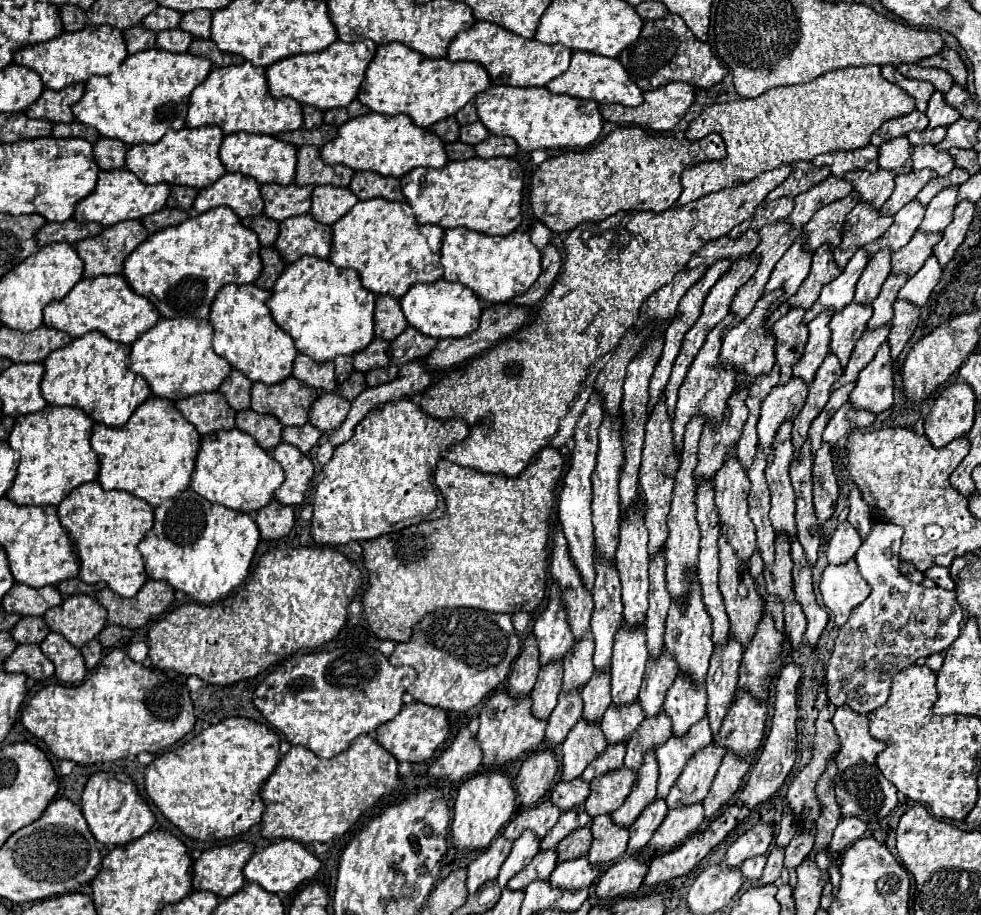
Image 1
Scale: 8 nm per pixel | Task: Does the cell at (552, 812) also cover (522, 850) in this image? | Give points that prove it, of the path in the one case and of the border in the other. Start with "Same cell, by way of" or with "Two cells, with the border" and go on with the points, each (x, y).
Two cells, with the border (513, 841), (516, 841), (523, 834), (524, 830), (534, 831), (536, 833), (536, 836), (539, 839), (541, 839)

